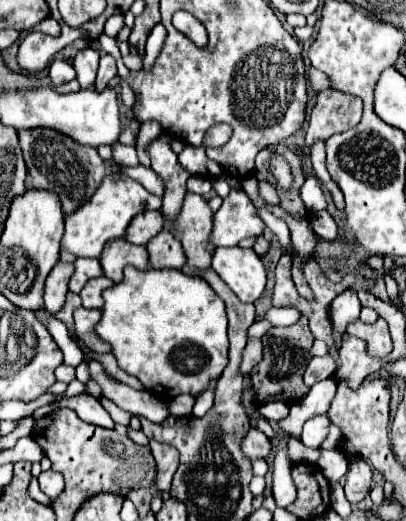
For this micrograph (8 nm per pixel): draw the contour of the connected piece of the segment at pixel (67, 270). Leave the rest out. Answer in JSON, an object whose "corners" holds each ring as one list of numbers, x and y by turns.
{"corners":[[59,262,47,282,45,282,45,294,43,294,43,300,45,300,45,310,49,314,57,314,63,304,65,304,65,294,67,294,67,284,69,284,69,278,73,274,73,264,63,264]]}

